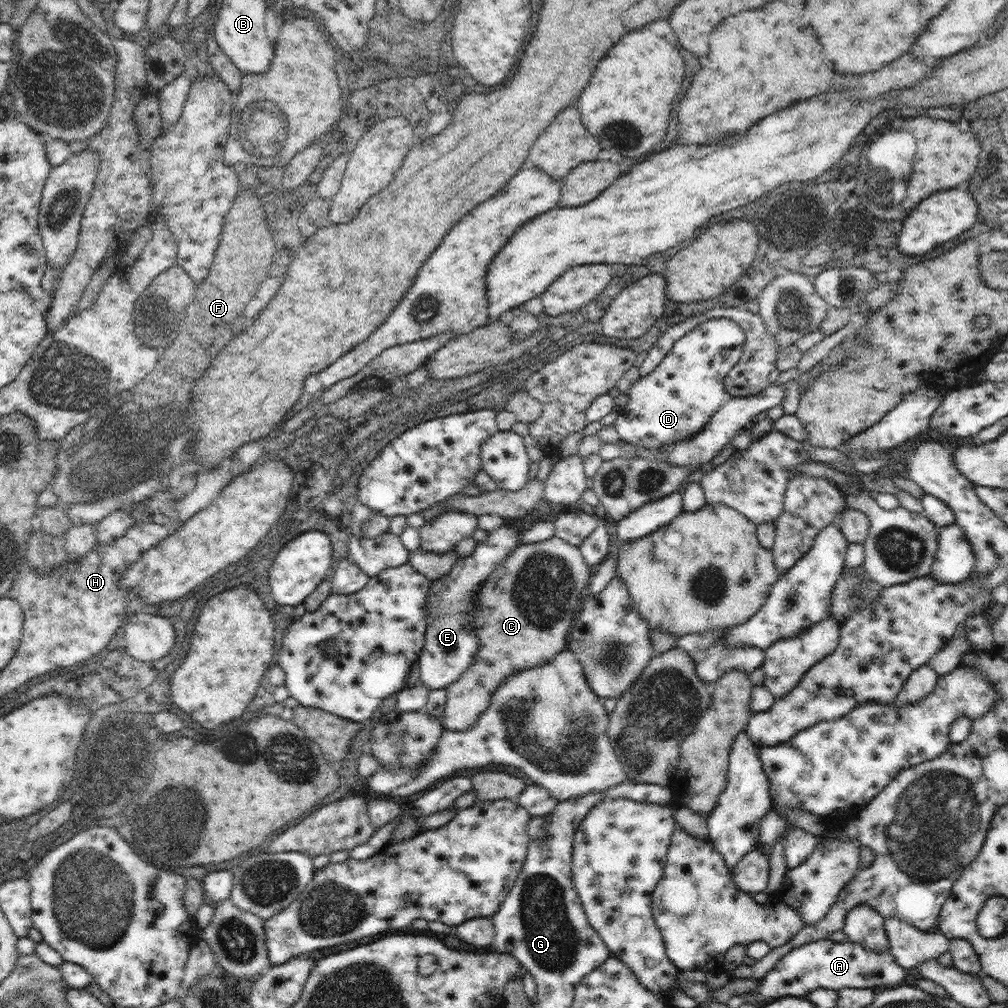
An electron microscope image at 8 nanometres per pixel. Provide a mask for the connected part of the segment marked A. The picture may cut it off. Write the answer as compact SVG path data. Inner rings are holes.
M829 940L811 942L800 946L782 956L776 966L759 981L754 992L744 995L746 1002L766 1004L783 996L804 996L820 987L833 991L841 988L871 988L880 986L896 987L904 983L906 969L902 968L896 958L889 954L870 953L856 942L833 942Z

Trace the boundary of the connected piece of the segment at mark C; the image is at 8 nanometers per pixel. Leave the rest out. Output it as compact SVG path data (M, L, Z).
M556 535L542 542L520 543L506 560L496 565L490 577L482 583L480 594L474 599L470 628L478 632L480 640L476 657L458 680L445 689L447 702L442 722L446 730L463 732L478 723L478 718L488 707L490 698L508 676L518 670L533 668L534 665L542 667L566 649L570 627L574 626L581 607L582 590L587 588L592 575L593 570L584 560L579 547Z

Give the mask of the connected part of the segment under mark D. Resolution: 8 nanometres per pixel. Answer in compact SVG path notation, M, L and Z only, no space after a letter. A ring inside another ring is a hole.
M724 317L702 321L691 332L682 336L648 375L640 377L628 393L626 406L619 410L620 420L613 424L619 434L619 440L632 442L636 446L658 449L660 446L672 446L676 442L694 438L716 411L731 399L726 392L724 379L733 366L740 360L745 348L745 335L732 319Z

